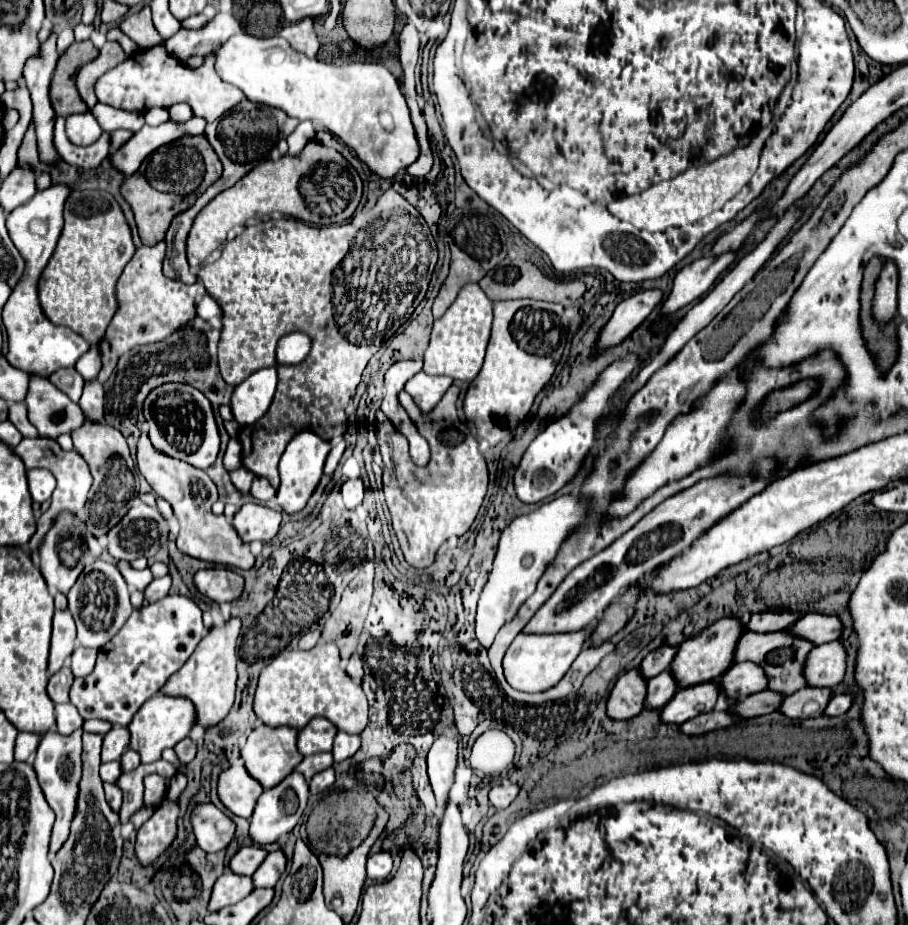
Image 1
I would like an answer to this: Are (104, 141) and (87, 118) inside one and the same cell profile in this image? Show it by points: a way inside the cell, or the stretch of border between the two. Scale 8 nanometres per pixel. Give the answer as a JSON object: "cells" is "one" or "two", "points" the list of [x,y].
{"cells":"two","points":[[66,118],[65,132],[68,139],[74,145],[91,145],[98,141],[103,132]]}

